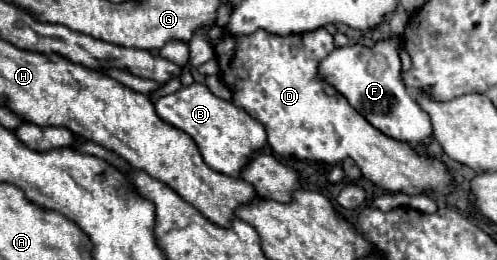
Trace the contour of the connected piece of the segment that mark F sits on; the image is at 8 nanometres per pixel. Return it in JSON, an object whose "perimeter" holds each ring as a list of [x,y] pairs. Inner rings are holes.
{"perimeter":[[[397,38],[379,40],[373,48],[365,48],[361,44],[335,48],[327,58],[321,60],[317,74],[339,94],[343,94],[347,102],[383,134],[409,144],[427,144],[431,140],[431,120],[415,102],[415,98],[407,92],[401,80]]]}

